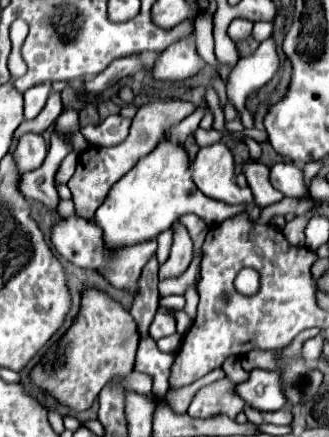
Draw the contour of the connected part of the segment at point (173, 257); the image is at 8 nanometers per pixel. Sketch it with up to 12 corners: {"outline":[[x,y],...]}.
{"outline":[[175,222],[169,260],[159,278],[179,276],[193,258],[189,232]]}

